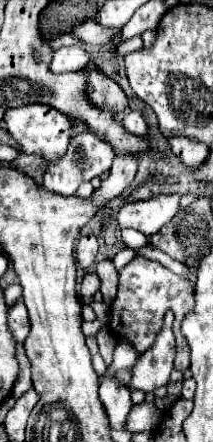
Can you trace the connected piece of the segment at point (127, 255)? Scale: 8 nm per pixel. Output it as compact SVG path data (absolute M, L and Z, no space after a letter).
M124 248L115 255L112 261L115 268L119 271L123 267L125 267L125 265L127 265L127 263L129 263L129 261L131 261L135 256L135 250L130 248Z

